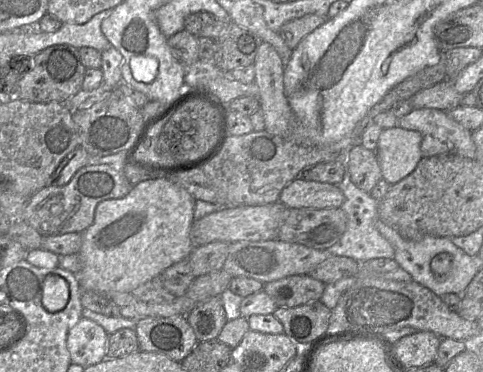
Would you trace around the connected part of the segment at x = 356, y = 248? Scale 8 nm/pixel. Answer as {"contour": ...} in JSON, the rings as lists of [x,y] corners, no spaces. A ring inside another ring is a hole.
{"contour":[[[347,172],[338,186],[345,196],[341,208],[346,214],[347,226],[340,240],[327,249],[330,254],[332,256],[353,258],[358,262],[365,262],[374,258],[394,259],[395,251],[393,246],[381,235],[376,226],[379,220],[379,201],[374,199],[369,193],[358,188],[351,181]]]}

